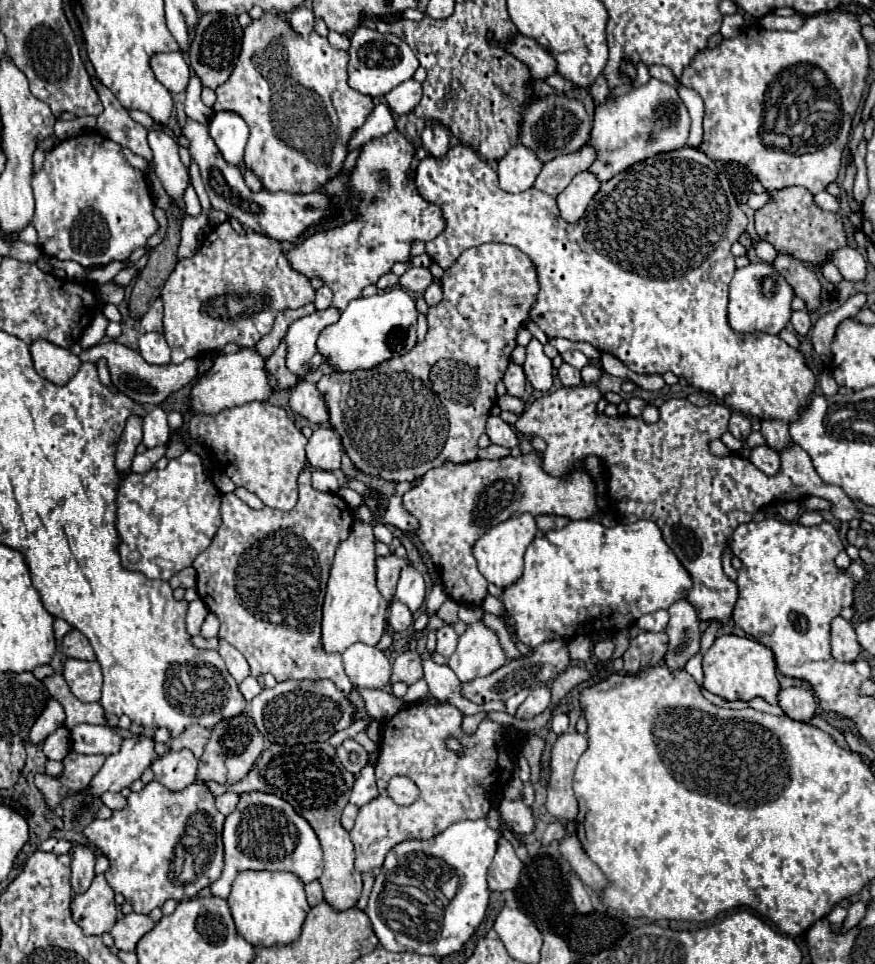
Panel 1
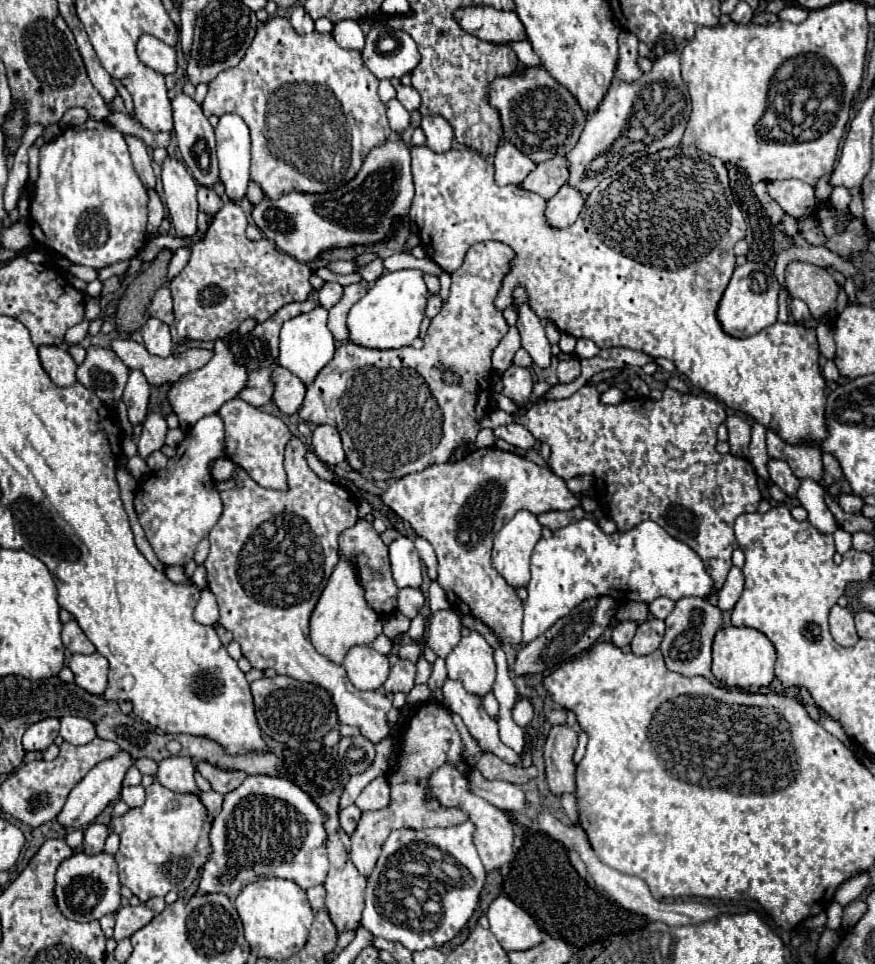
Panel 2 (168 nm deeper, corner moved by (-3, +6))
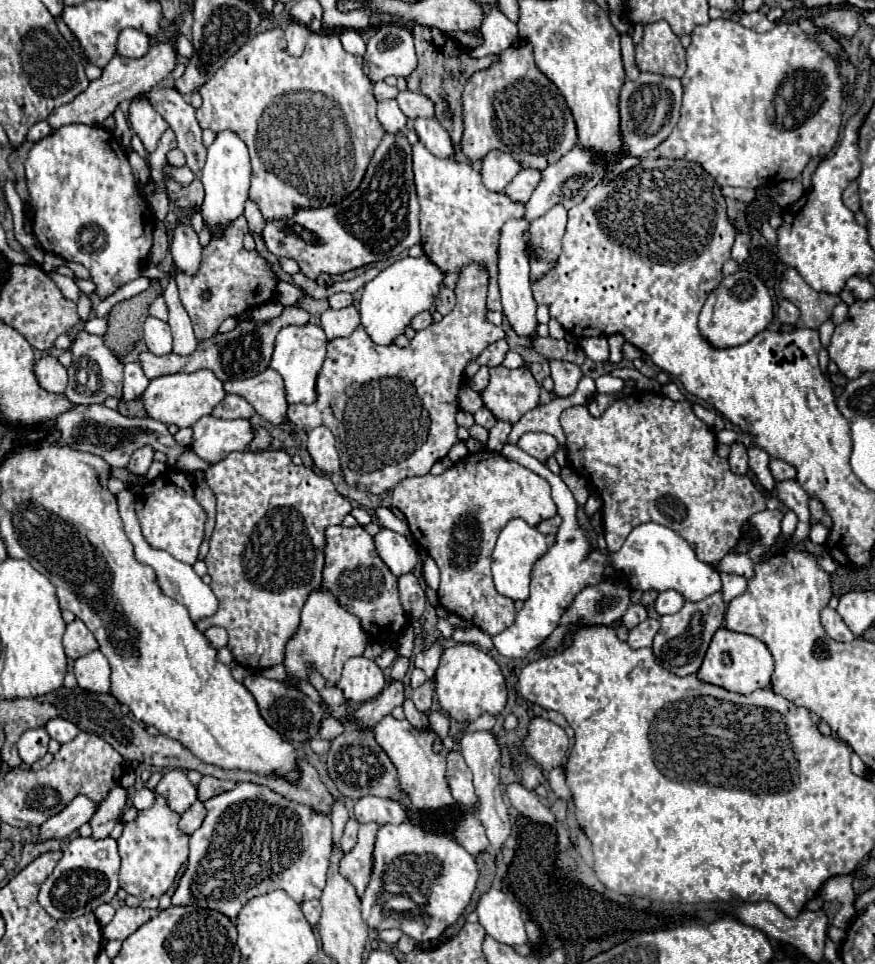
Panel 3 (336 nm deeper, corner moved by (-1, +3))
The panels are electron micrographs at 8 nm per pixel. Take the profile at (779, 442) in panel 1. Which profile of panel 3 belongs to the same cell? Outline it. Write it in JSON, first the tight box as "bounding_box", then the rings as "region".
{"bounding_box":[770,460,796,482],"region":[[[770,460],[770,472],[776,482],[796,478],[796,470],[792,466],[788,466],[784,460]]]}

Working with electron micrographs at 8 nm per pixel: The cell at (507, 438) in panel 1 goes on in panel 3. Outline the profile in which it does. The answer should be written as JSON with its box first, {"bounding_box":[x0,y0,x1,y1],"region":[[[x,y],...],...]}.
{"bounding_box":[518,432,558,462],"region":[[[526,432],[520,438],[518,448],[528,452],[530,456],[538,458],[540,462],[546,462],[550,456],[556,454],[558,442],[556,442],[556,438],[552,434],[546,434],[546,432]]]}

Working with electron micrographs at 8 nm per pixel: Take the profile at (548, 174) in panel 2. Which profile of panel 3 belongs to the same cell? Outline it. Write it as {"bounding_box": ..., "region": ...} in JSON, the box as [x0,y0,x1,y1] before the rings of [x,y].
{"bounding_box":[504,168,542,204],"region":[[[530,168],[520,170],[520,172],[516,174],[516,178],[504,188],[504,194],[506,194],[510,200],[514,200],[514,202],[526,204],[528,198],[532,196],[532,190],[534,190],[536,184],[540,182],[540,174],[542,174],[540,170],[530,170]]]}

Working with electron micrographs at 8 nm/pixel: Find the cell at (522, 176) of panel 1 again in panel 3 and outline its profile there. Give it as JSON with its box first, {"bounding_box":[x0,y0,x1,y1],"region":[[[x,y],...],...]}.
{"bounding_box":[482,150,522,192],"region":[[[492,150],[482,160],[482,182],[490,192],[502,192],[510,180],[522,170],[522,166],[510,156],[500,150]]]}

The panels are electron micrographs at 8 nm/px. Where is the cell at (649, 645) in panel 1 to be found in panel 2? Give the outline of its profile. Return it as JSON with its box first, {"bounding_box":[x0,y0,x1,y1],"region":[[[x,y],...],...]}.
{"bounding_box":[630,619,664,655],"region":[[[648,619],[646,623],[638,625],[638,631],[630,643],[634,655],[650,655],[654,653],[664,637],[664,621]]]}

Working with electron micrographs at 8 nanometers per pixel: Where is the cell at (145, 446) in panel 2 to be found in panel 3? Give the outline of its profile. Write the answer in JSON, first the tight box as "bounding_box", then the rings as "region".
{"bounding_box":[128,446,154,476],"region":[[[148,446],[136,450],[136,454],[130,456],[130,462],[128,462],[128,470],[132,474],[138,474],[138,476],[144,476],[152,464],[152,456],[154,456],[154,450],[148,450]]]}

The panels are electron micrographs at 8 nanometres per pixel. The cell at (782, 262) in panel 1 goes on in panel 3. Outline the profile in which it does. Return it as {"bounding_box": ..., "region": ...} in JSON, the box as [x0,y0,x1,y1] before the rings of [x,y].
{"bounding_box":[780,268,840,330],"region":[[[788,268],[780,282],[780,292],[786,300],[790,300],[798,310],[800,318],[796,322],[796,328],[812,328],[818,330],[832,314],[836,302],[840,302],[840,296],[834,294],[822,294],[812,290],[796,268]]]}

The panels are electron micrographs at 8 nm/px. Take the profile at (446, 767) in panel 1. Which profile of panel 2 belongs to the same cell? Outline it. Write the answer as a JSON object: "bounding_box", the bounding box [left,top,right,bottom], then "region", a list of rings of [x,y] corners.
{"bounding_box":[350,701,470,877],"region":[[[424,701],[420,703],[416,715],[410,719],[408,729],[402,737],[402,757],[398,763],[398,769],[388,777],[390,783],[390,805],[378,811],[364,811],[362,819],[356,827],[356,831],[350,835],[352,837],[352,863],[356,869],[368,877],[370,871],[374,869],[374,863],[378,861],[380,849],[384,841],[388,839],[388,833],[392,829],[424,829],[424,827],[450,827],[464,823],[468,815],[458,809],[458,807],[444,807],[436,797],[432,797],[430,789],[420,785],[418,781],[428,779],[434,771],[438,771],[442,765],[454,763],[458,771],[466,777],[470,767],[464,761],[464,743],[462,737],[452,723],[452,713],[440,703],[440,701]]]}

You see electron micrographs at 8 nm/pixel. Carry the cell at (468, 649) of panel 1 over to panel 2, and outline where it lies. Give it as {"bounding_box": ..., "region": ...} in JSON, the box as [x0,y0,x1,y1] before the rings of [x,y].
{"bounding_box":[446,631,496,697],"region":[[[472,631],[446,657],[446,669],[448,677],[460,679],[466,691],[484,697],[492,691],[496,679],[494,647],[482,633]]]}

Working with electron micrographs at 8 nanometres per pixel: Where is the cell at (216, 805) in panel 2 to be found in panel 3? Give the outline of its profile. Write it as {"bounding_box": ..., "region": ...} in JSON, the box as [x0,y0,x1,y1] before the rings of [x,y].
{"bounding_box":[178,800,204,836],"region":[[[196,800],[196,802],[188,808],[188,812],[182,814],[182,818],[180,818],[180,822],[178,822],[178,828],[180,828],[184,834],[190,836],[190,834],[202,824],[202,820],[204,820],[204,804],[202,804],[200,800]]]}

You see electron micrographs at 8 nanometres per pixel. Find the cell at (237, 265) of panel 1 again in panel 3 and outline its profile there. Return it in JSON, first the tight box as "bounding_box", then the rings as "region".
{"bounding_box":[174,216,278,340],"region":[[[240,216],[236,222],[232,222],[232,226],[224,232],[222,238],[212,238],[210,244],[202,250],[202,264],[196,276],[186,276],[182,272],[174,274],[182,306],[186,308],[192,320],[194,334],[198,340],[206,340],[212,334],[216,334],[218,326],[228,316],[240,316],[244,310],[260,306],[274,298],[278,280],[270,264],[256,250],[248,252],[242,246],[242,238],[246,232],[246,218]]]}

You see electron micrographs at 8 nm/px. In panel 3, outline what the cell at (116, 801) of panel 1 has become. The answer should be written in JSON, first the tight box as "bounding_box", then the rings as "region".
{"bounding_box":[132,788,156,810],"region":[[[142,788],[142,790],[138,790],[138,792],[134,794],[132,804],[134,804],[138,810],[146,810],[146,808],[150,808],[150,806],[154,804],[154,800],[156,800],[156,794],[154,794],[152,790],[148,790],[148,788]]]}

